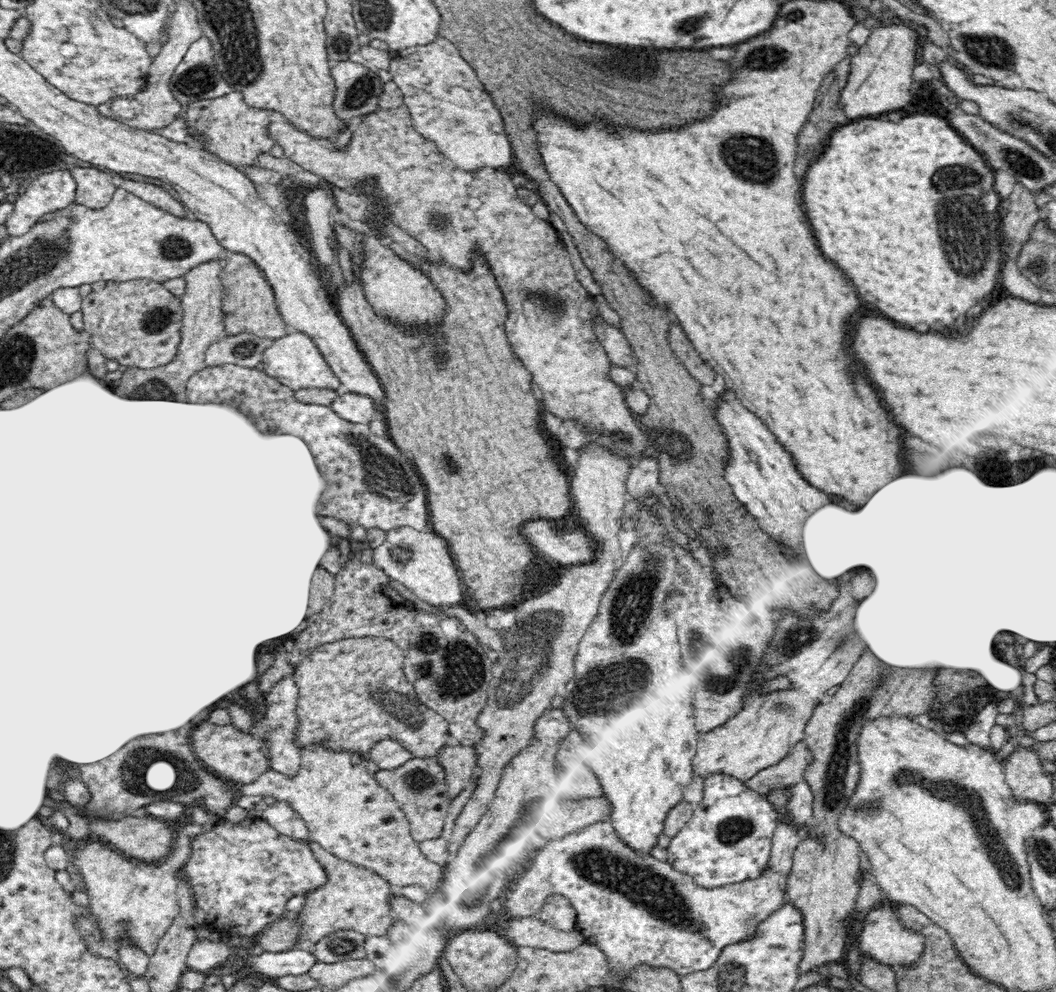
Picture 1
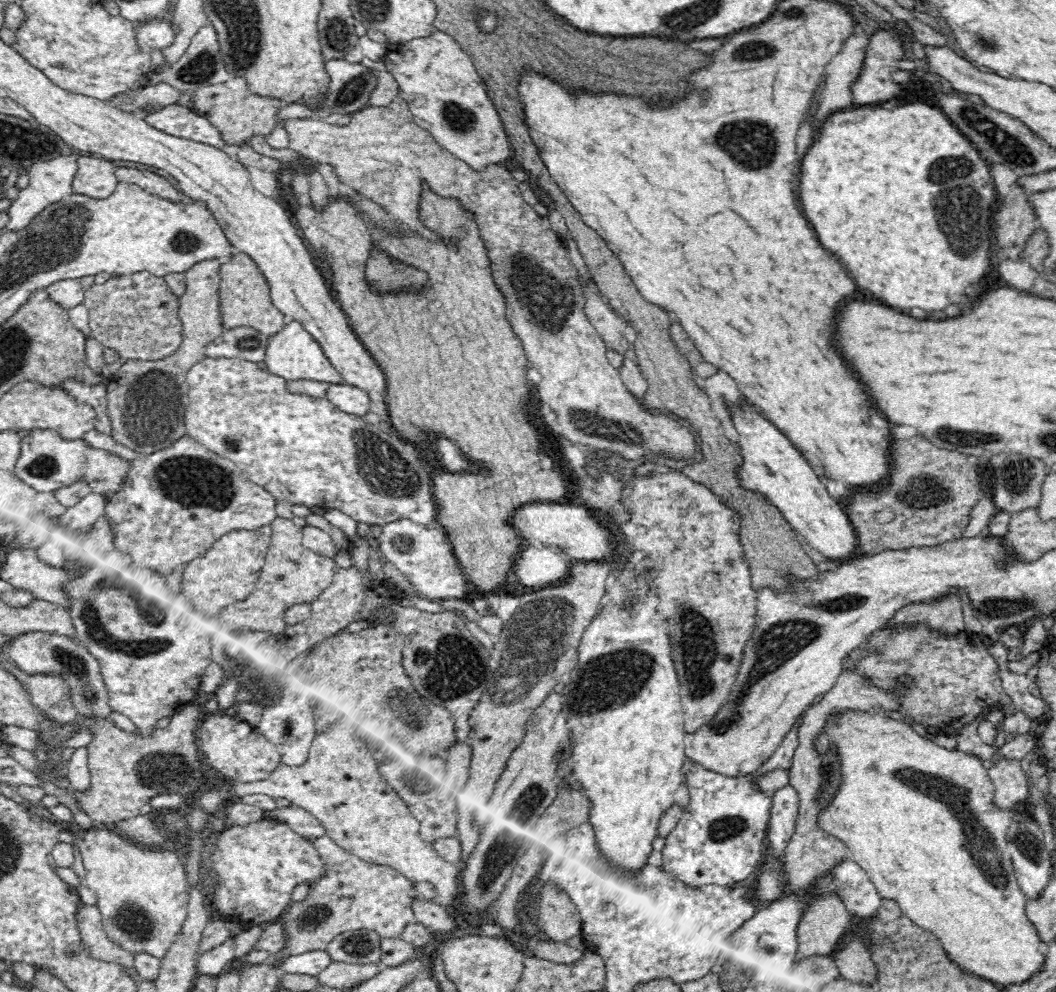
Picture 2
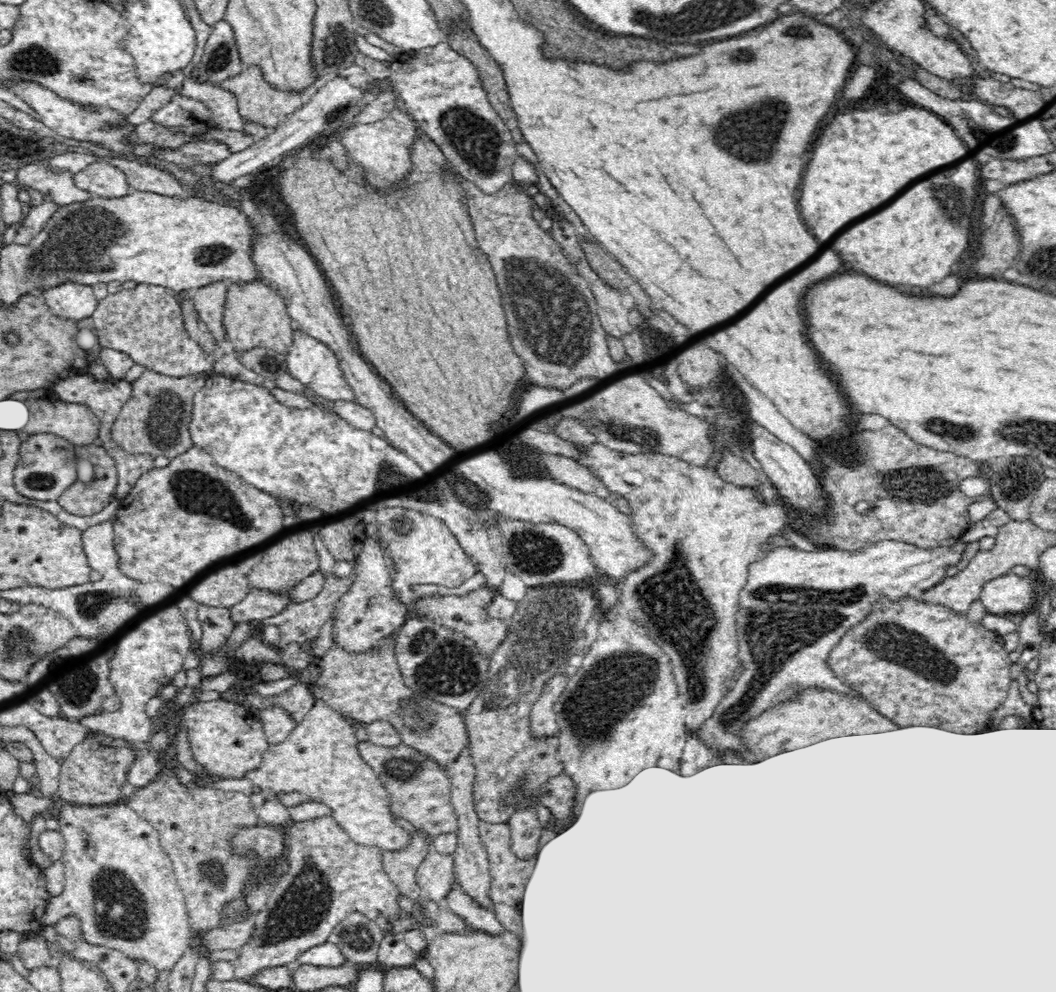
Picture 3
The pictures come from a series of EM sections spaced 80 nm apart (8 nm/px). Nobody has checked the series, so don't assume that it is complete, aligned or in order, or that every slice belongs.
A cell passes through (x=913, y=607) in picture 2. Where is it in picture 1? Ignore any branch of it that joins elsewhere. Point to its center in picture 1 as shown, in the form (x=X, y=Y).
(x=895, y=675)

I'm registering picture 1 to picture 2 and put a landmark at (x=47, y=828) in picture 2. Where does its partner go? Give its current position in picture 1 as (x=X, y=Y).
(x=37, y=830)

